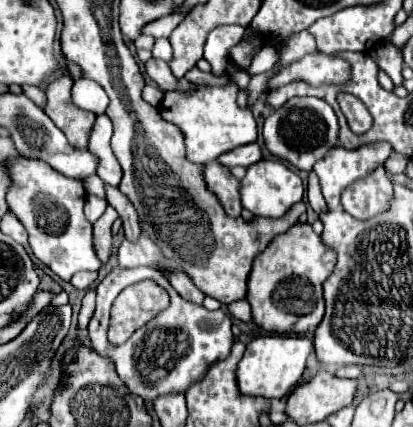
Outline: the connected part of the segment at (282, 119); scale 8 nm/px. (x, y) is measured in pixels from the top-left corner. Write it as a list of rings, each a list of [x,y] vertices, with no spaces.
[[[293,97],[283,107],[275,109],[263,123],[263,137],[267,149],[279,157],[289,161],[301,171],[311,171],[313,165],[329,153],[337,145],[337,115],[331,105],[317,97]]]

